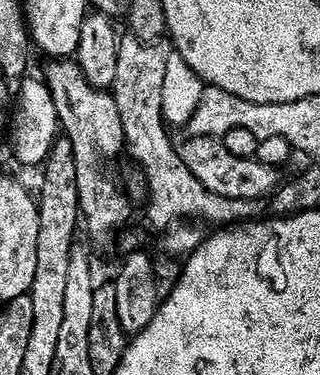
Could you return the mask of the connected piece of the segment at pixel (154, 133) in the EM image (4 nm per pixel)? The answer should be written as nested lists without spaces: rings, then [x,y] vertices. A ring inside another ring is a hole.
[[[124,34],[119,41],[116,81],[112,87],[116,99],[119,116],[123,122],[123,131],[128,154],[145,168],[145,179],[149,195],[147,197],[147,217],[157,229],[167,231],[170,227],[184,221],[201,221],[203,219],[213,225],[233,225],[262,218],[267,211],[266,204],[257,199],[233,199],[219,197],[209,189],[181,161],[180,152],[170,142],[169,129],[162,117],[164,74],[167,73],[167,57],[171,54],[170,48],[164,42],[143,43],[134,35]]]

